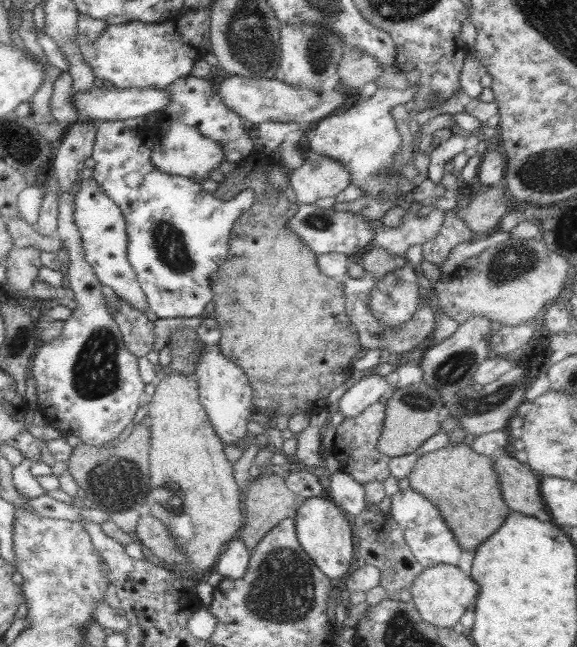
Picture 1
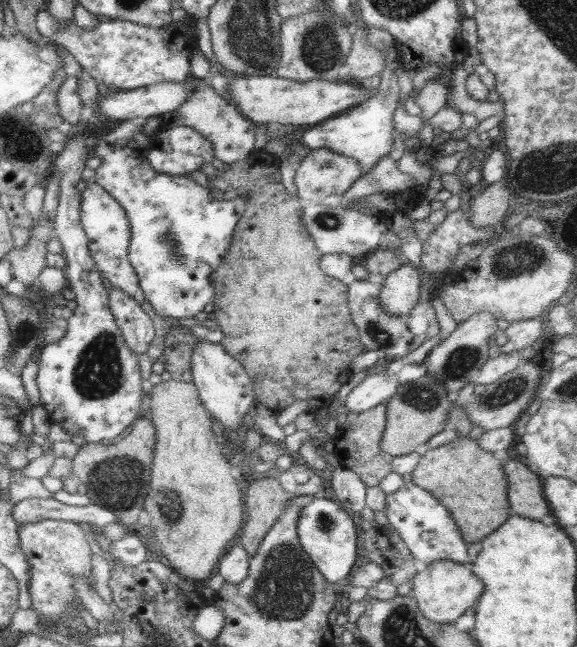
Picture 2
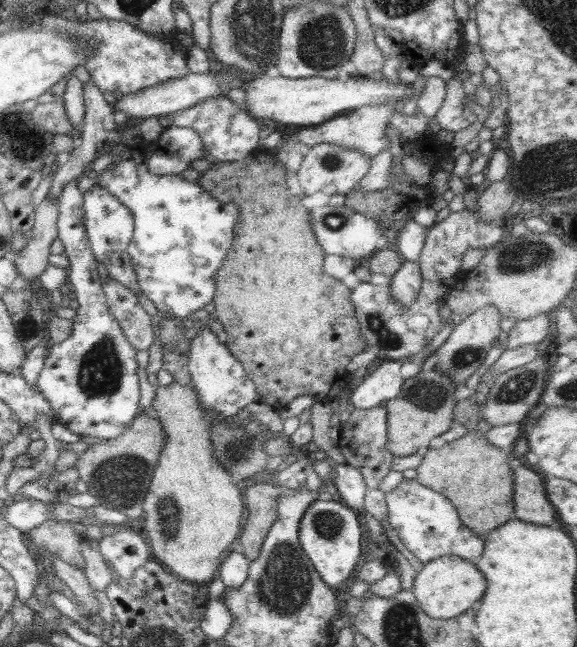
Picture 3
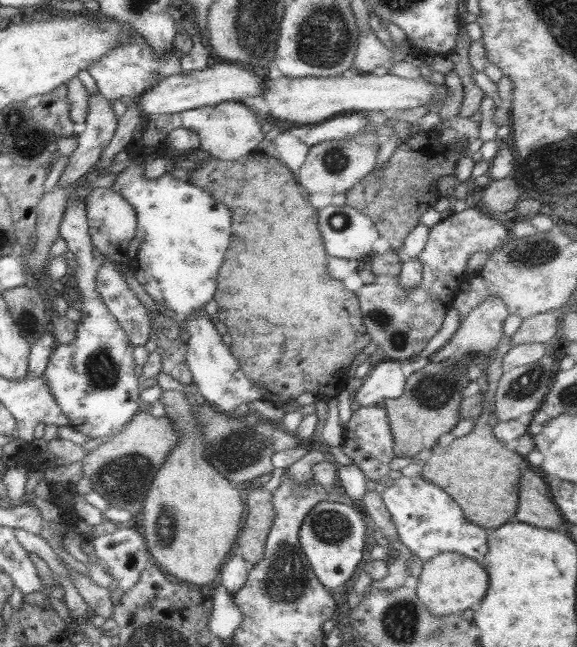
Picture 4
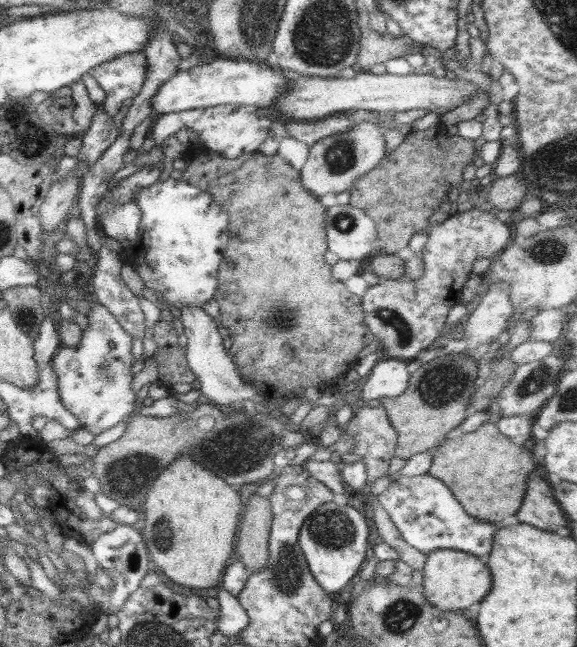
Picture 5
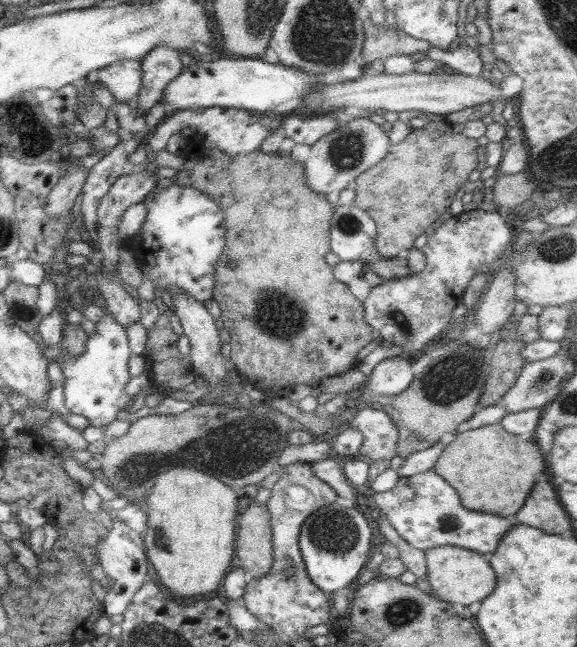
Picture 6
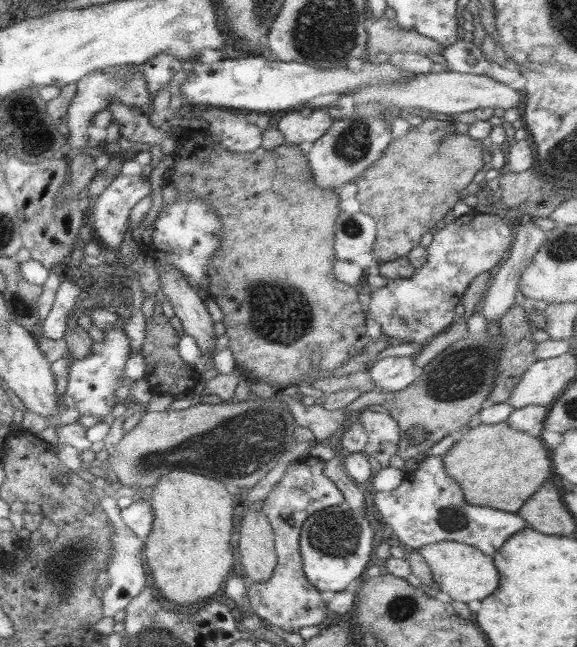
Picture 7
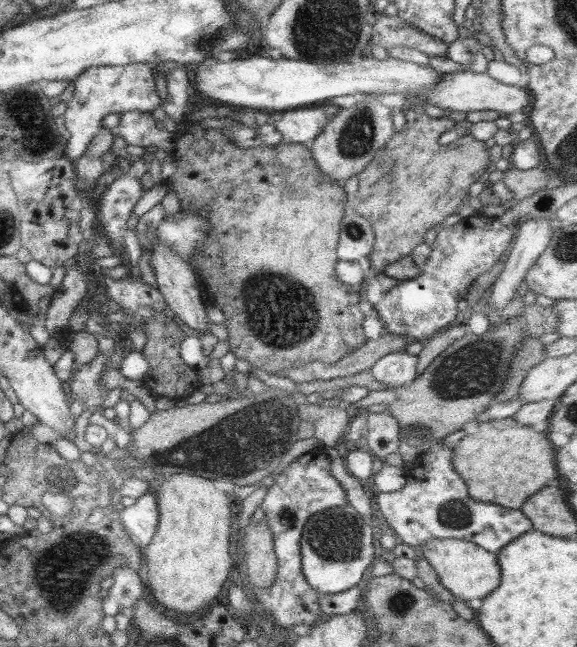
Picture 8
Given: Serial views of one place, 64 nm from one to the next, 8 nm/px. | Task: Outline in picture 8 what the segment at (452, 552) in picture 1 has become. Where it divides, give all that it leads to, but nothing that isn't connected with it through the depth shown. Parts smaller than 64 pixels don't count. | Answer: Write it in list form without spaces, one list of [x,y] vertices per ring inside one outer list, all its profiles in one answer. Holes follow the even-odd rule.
[[[436,441],[415,463],[406,467],[406,484],[402,490],[376,495],[382,521],[395,530],[399,542],[417,549],[430,539],[456,537],[497,553],[508,542],[533,529],[521,509],[472,499],[464,479],[454,469],[452,458],[454,446]]]

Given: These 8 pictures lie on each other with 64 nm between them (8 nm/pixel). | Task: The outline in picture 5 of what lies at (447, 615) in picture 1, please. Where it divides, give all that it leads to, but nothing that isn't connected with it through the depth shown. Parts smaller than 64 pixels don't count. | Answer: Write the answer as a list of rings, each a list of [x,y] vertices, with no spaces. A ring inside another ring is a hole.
[[[438,548],[428,553],[422,574],[420,590],[424,599],[444,611],[461,612],[468,609],[472,604],[480,603],[492,588],[492,575],[484,559],[464,551]]]

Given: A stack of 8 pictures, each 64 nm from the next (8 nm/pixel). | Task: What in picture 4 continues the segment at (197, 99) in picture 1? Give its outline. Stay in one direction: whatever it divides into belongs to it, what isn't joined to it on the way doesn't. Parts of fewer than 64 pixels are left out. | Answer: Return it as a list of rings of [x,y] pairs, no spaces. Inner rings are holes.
[[[220,102],[214,106],[202,106],[194,110],[185,110],[169,114],[167,117],[155,117],[156,128],[168,134],[174,128],[187,128],[194,131],[200,140],[200,150],[209,152],[212,157],[222,160],[238,160],[259,148],[264,140],[262,122],[258,114],[243,103]]]

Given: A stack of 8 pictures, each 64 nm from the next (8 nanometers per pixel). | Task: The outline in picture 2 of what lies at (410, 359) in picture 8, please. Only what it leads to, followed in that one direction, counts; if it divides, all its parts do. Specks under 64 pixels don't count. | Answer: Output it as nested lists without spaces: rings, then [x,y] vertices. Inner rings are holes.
[[[406,358],[383,362],[366,376],[361,384],[356,386],[348,395],[345,406],[348,412],[356,413],[370,410],[392,398],[398,390],[399,371],[406,364]]]

